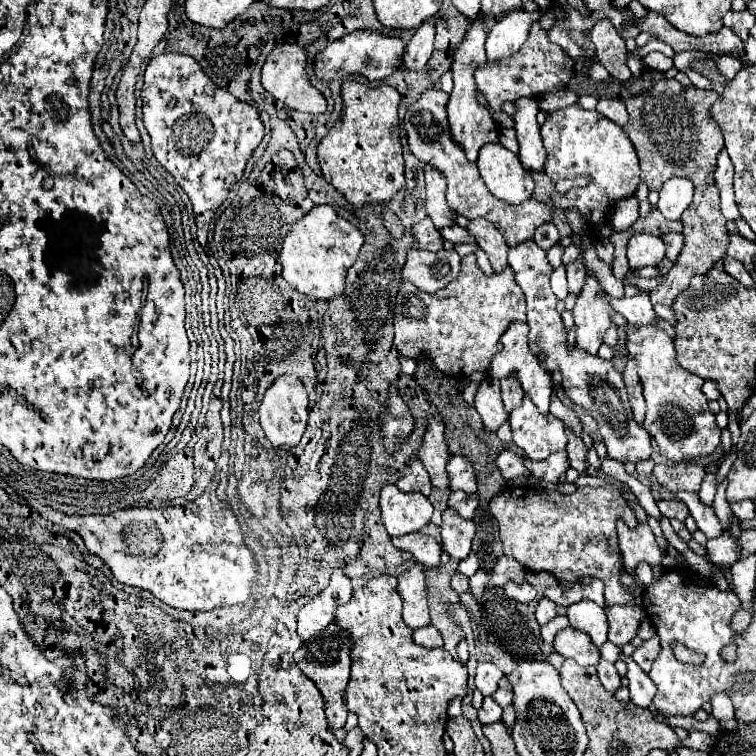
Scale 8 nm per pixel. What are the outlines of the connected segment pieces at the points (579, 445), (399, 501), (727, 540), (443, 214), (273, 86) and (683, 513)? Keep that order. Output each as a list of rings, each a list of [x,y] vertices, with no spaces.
[[[565,427],[565,435],[567,435],[567,457],[569,457],[569,465],[573,469],[577,469],[581,475],[585,473],[585,455],[587,455],[587,447],[583,445],[581,437],[577,437],[569,427]]]
[[[395,485],[381,489],[381,519],[391,537],[421,531],[433,513],[433,505],[421,493],[403,493]]]
[[[727,533],[715,537],[715,539],[709,539],[707,541],[707,551],[709,551],[709,557],[711,561],[715,563],[727,563],[727,565],[733,565],[737,561],[737,539],[729,537]]]
[[[423,165],[425,171],[425,183],[427,183],[427,213],[437,229],[449,227],[455,223],[455,211],[445,201],[445,179],[431,167]]]
[[[285,43],[283,47],[275,47],[271,51],[271,55],[267,57],[267,61],[261,69],[261,85],[267,93],[271,93],[277,101],[281,101],[283,105],[287,105],[293,111],[325,113],[325,109],[327,109],[325,97],[309,83],[309,77],[305,73],[305,51],[299,45]]]
[[[661,500],[657,503],[661,514],[669,519],[674,517],[680,521],[684,521],[690,514],[688,507],[681,501],[677,500]]]

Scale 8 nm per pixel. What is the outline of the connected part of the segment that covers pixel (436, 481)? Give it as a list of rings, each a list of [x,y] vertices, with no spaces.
[[[427,413],[425,421],[427,421],[427,431],[423,435],[423,443],[421,443],[421,449],[417,451],[417,457],[423,463],[423,467],[429,471],[431,483],[439,489],[445,489],[449,487],[445,465],[451,457],[445,445],[445,437],[443,437],[445,425],[433,413]]]

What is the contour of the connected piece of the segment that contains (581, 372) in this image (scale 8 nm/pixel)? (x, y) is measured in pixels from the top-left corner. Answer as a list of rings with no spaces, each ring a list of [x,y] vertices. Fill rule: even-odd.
[[[523,241],[517,247],[509,249],[509,257],[507,257],[509,265],[515,271],[515,281],[517,285],[523,289],[525,293],[525,301],[527,301],[527,325],[529,325],[529,349],[533,353],[545,353],[545,367],[549,371],[561,371],[561,385],[565,389],[565,393],[583,409],[591,411],[597,425],[599,425],[599,433],[603,438],[603,443],[607,447],[609,459],[615,461],[643,461],[651,457],[651,437],[649,433],[643,429],[641,423],[635,421],[629,399],[627,399],[627,389],[623,385],[621,373],[613,367],[611,361],[603,361],[597,355],[589,355],[585,351],[575,351],[575,347],[571,351],[567,351],[567,331],[563,327],[561,315],[555,311],[557,305],[557,297],[551,293],[549,287],[549,277],[553,273],[545,251],[539,249],[535,245],[535,241]]]

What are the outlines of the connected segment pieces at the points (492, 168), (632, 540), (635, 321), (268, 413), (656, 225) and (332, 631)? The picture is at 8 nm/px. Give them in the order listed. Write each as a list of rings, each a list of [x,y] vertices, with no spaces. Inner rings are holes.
[[[501,143],[485,145],[477,159],[479,173],[487,189],[501,201],[523,203],[533,195],[533,177],[521,165],[519,157],[507,151]]]
[[[617,521],[617,529],[619,529],[619,547],[623,553],[625,569],[632,575],[637,585],[644,589],[645,585],[634,572],[637,563],[641,561],[647,561],[649,565],[661,563],[667,553],[663,553],[657,547],[655,535],[647,523],[639,523],[635,531],[635,529],[627,529],[627,525],[621,525],[621,521]]]
[[[639,291],[633,297],[625,297],[625,299],[615,299],[611,295],[607,295],[607,299],[613,303],[613,309],[617,309],[619,313],[625,313],[627,321],[631,325],[653,325],[659,317],[653,311],[653,305],[649,301],[649,291]]]
[[[295,375],[277,377],[263,395],[259,417],[261,417],[261,427],[265,431],[265,437],[271,441],[275,449],[297,445],[307,425],[307,391],[303,383]]]
[[[651,209],[651,213],[647,217],[639,217],[637,223],[627,231],[629,235],[631,233],[637,233],[637,231],[647,231],[647,233],[655,233],[655,235],[665,235],[665,233],[681,233],[683,225],[679,221],[669,221],[665,217],[661,217],[661,211],[659,209]]]
[[[329,625],[327,629],[323,629],[319,635],[311,637],[309,641],[305,641],[293,655],[297,667],[317,685],[317,689],[323,695],[325,701],[325,715],[327,715],[327,723],[331,729],[339,729],[345,725],[347,721],[347,707],[343,701],[343,691],[347,687],[349,681],[349,671],[351,671],[351,659],[349,659],[349,651],[351,651],[353,641],[349,641],[349,633],[341,631],[337,625]]]

